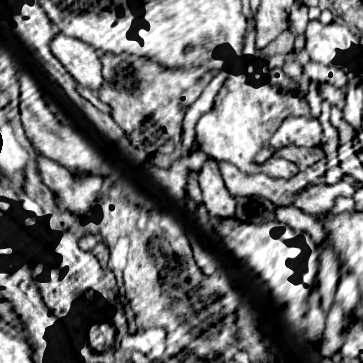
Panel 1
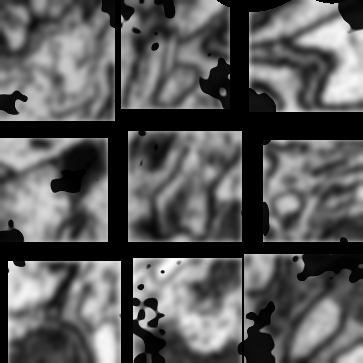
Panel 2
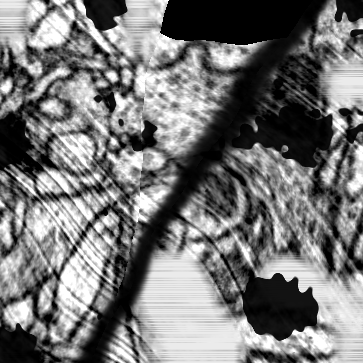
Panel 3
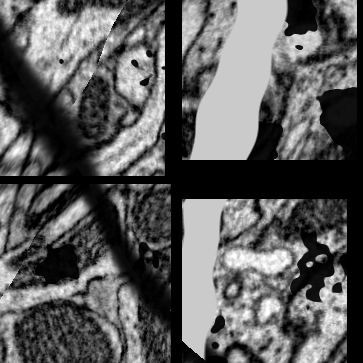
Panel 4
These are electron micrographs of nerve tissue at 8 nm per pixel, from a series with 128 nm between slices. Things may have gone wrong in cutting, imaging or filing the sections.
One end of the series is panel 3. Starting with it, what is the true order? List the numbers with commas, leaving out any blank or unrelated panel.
3, 1, 4, 2

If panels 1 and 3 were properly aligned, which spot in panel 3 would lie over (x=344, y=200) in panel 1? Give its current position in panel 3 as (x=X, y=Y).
(x=46, y=191)

